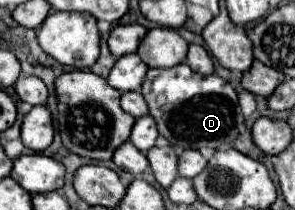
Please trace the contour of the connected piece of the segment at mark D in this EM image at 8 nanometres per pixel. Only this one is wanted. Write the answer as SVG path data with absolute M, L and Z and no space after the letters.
M184 62L172 68L150 68L142 84L142 96L158 124L160 136L164 136L176 150L232 146L238 128L244 124L234 88L216 74L200 76Z

